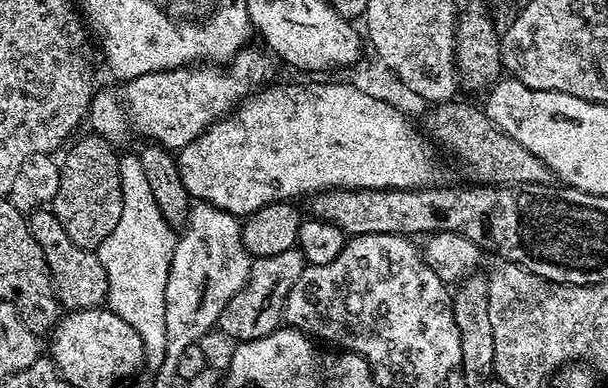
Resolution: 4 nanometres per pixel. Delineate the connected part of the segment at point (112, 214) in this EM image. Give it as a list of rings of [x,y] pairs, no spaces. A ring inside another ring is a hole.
[[[88,135],[83,137],[64,157],[61,157],[60,182],[57,195],[52,199],[49,206],[51,212],[57,215],[61,227],[69,234],[69,239],[77,243],[77,247],[98,250],[99,244],[105,240],[117,227],[117,219],[121,219],[121,171],[119,170],[120,154],[115,153],[116,146],[107,141],[104,137]]]

